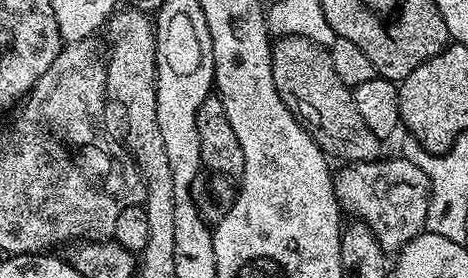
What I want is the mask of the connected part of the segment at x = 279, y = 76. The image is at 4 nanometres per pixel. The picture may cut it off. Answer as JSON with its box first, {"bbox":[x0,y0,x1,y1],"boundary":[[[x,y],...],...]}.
{"bbox":[271,36,384,162],"boundary":[[[281,36],[273,43],[271,52],[273,85],[276,86],[277,93],[291,112],[302,121],[303,127],[327,157],[339,156],[342,162],[374,162],[381,157],[378,155],[384,148],[383,141],[372,132],[356,110],[353,89],[341,81],[339,74],[332,67],[329,51],[323,45],[312,43],[303,36]]]}

